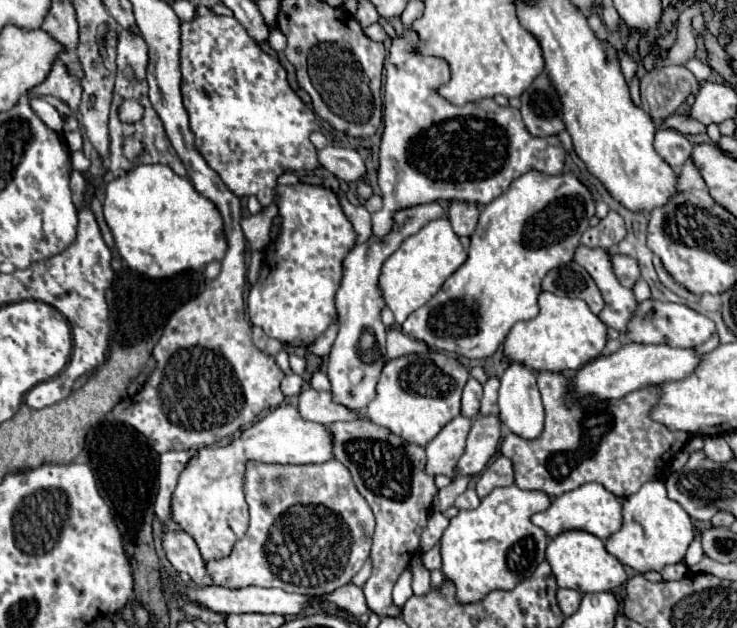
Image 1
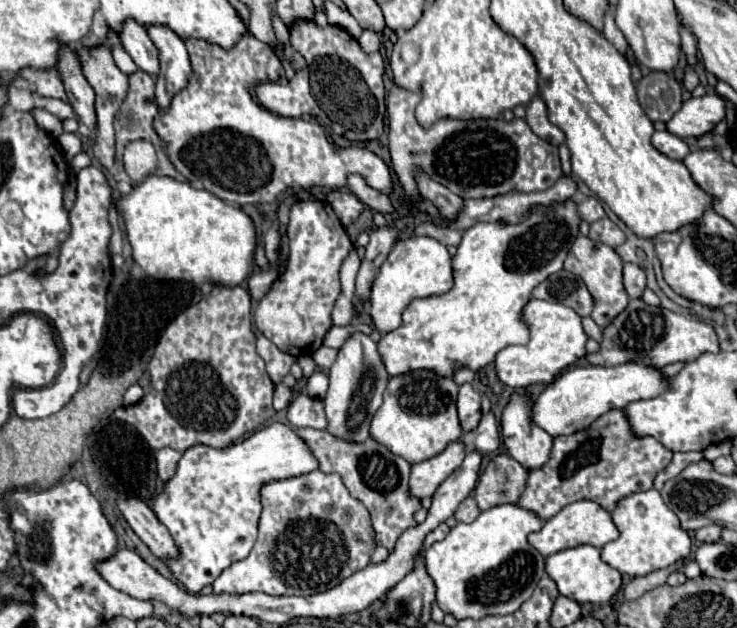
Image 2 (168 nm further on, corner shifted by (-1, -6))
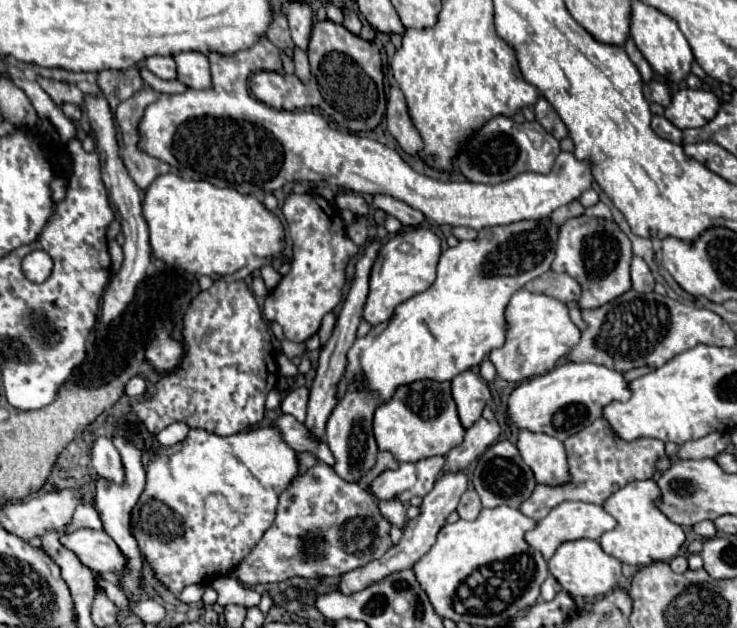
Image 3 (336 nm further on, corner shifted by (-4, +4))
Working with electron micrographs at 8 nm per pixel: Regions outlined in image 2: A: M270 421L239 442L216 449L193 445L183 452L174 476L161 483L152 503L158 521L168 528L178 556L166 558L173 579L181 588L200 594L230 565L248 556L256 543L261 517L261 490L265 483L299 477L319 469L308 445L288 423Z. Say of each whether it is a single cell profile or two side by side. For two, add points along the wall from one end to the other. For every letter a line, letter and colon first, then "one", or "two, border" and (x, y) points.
A: one

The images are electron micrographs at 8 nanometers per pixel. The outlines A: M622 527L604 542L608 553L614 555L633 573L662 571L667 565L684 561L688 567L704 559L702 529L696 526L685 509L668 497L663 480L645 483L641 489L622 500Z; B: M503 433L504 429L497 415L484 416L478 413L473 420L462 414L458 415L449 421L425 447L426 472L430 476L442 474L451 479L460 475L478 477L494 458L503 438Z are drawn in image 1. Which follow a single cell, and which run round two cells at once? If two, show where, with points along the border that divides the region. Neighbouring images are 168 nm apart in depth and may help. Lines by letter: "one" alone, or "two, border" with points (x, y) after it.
A: two, border (696, 526), (693, 529), (692, 540), (685, 551), (684, 560)
B: two, border (472, 420), (465, 439), (464, 450), (455, 465), (453, 472), (455, 476)

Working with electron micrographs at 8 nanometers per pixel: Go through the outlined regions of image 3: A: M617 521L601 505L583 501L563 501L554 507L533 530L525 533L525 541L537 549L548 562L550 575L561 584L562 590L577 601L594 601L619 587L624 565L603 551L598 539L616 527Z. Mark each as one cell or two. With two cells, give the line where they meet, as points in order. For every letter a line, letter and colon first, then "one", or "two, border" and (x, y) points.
A: two, border (597, 540), (593, 538), (566, 540), (554, 551), (547, 561)

